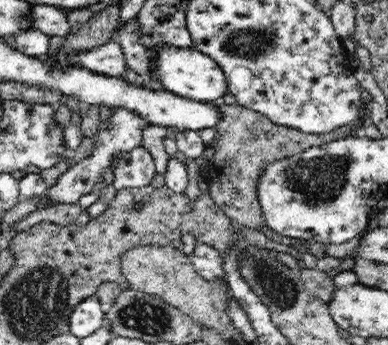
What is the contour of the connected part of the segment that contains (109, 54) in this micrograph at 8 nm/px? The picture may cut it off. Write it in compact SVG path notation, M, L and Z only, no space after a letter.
M117 40L94 47L86 52L57 55L54 60L66 59L70 63L78 63L93 74L105 75L108 78L122 78L129 68L122 47Z

